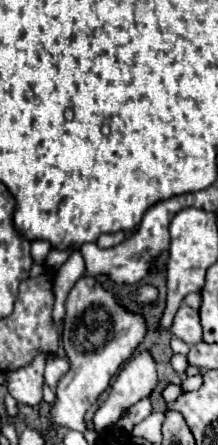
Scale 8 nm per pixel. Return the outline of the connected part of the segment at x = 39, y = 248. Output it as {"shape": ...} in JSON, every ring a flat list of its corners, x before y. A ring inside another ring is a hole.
{"shape":[[32,242,32,260,36,264,44,264,48,252,50,252,50,244,48,242]]}

